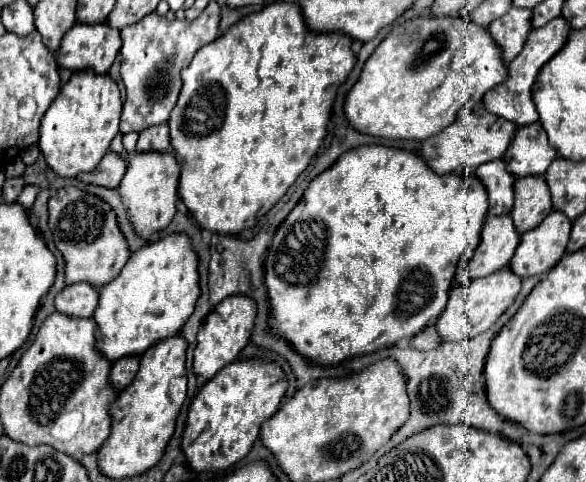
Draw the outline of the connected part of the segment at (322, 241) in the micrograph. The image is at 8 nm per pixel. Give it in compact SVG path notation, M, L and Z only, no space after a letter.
M359 146L345 152L331 168L327 168L311 186L307 194L303 194L299 206L291 210L291 214L283 220L275 238L271 242L267 260L265 260L265 282L269 290L269 304L271 304L271 330L283 336L299 354L309 358L317 364L339 364L345 358L361 356L375 352L383 346L393 346L401 338L415 336L429 324L437 322L441 316L451 284L457 274L457 264L467 248L469 242L477 242L481 238L481 230L487 216L487 188L477 176L459 176L459 174L435 174L427 160L419 152L401 150L401 148L387 148L387 146Z

